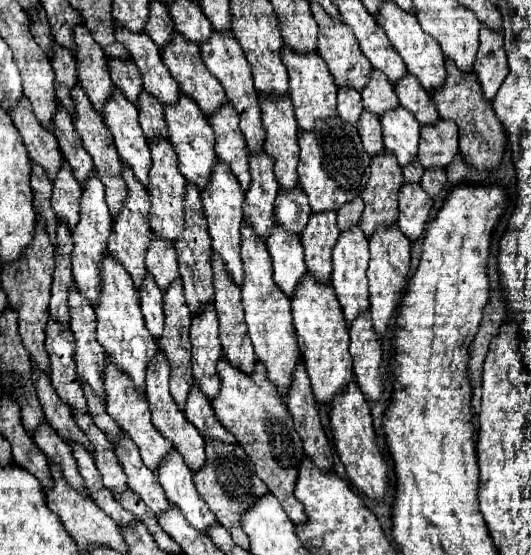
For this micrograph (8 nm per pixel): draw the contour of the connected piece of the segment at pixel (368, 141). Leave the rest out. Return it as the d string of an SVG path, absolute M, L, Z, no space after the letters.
M364 110L360 114L360 120L358 120L358 134L362 138L362 144L364 144L364 150L370 154L370 156L376 156L384 146L382 146L382 126L380 126L380 120L376 116L372 116L372 112Z

